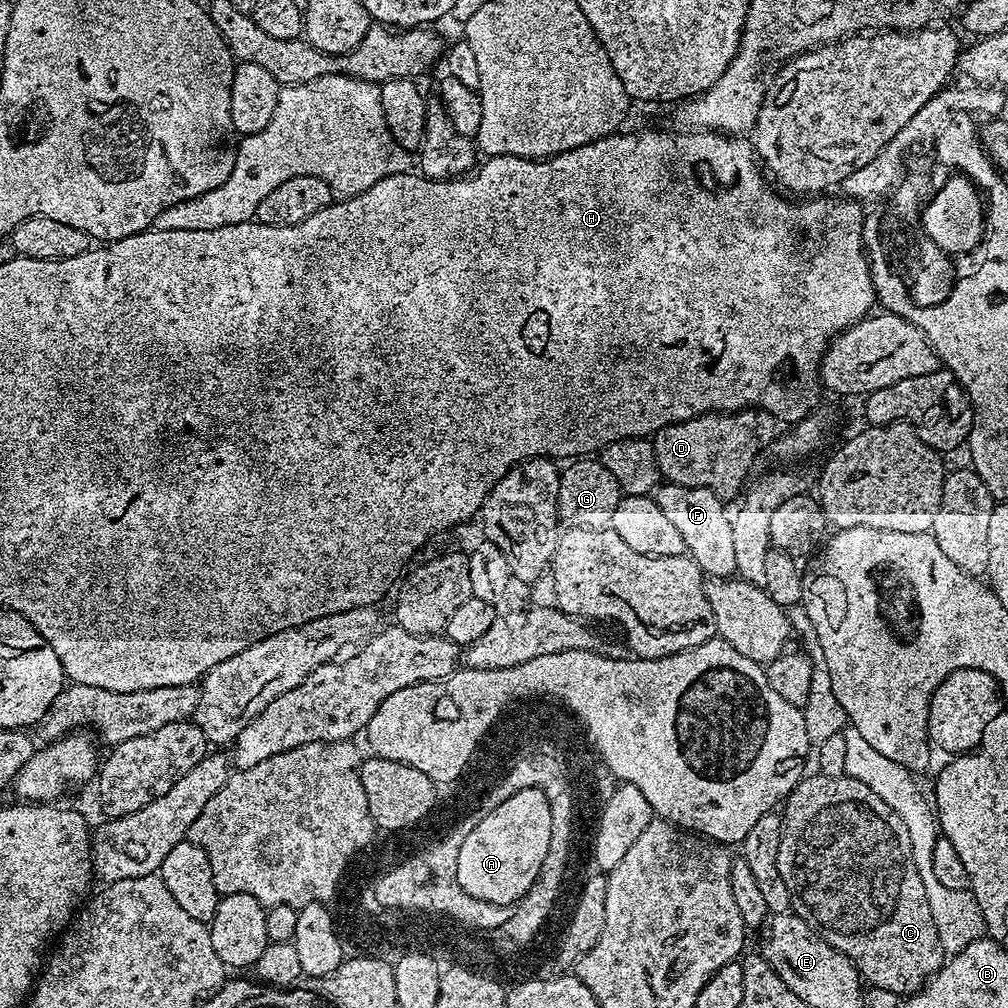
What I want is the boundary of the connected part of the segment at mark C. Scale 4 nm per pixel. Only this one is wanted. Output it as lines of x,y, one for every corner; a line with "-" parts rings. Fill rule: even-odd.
819,774
805,775
783,801
783,808
776,873
780,875
788,891
788,903
791,911
802,917
827,944
834,946
842,954
846,954
846,958
850,958
852,965
860,971
861,977
871,987
873,984
876,990
881,993
901,998
907,998
919,992
931,980
932,976
944,967
946,963
946,955
944,956
946,944
938,934
938,926
934,926
934,918
930,910
930,898
926,894
926,886
918,874
918,866
914,866
914,850
910,846
910,830
906,830
906,822
902,822
902,818
898,818
898,814
894,814
894,810
890,810
890,806
886,806
886,802
882,802
882,798
878,798
878,794
874,794
874,790
870,790
870,786
865,786
862,782
845,775
838,778
830,778

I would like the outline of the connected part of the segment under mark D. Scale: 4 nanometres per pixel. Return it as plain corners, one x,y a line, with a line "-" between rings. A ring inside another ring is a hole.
748,410
709,414
658,430
650,440
657,473
669,484
705,488
721,498
739,497
752,468
752,416

